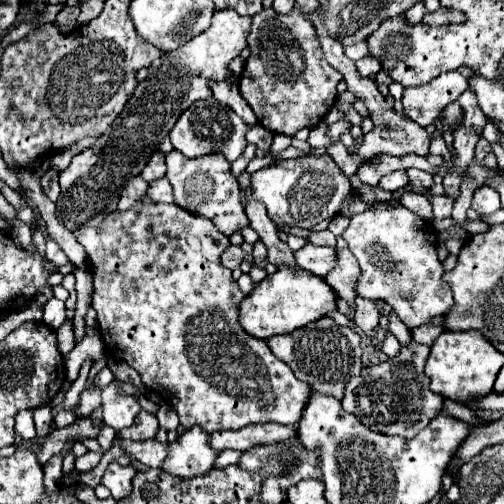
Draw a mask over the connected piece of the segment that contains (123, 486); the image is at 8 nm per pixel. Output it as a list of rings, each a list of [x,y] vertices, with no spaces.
[[[112,462],[104,476],[102,476],[102,484],[112,492],[112,498],[116,502],[120,502],[122,498],[126,498],[132,490],[132,476],[136,474],[136,470],[132,466],[120,466],[118,462]]]

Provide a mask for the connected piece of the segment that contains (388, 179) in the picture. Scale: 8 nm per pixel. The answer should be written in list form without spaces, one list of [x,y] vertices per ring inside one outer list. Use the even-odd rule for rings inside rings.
[[[398,170],[398,172],[392,172],[392,174],[384,176],[384,178],[380,180],[378,188],[388,190],[388,192],[394,192],[394,190],[406,186],[406,184],[408,184],[408,176],[406,176],[406,172],[404,172],[404,170]]]

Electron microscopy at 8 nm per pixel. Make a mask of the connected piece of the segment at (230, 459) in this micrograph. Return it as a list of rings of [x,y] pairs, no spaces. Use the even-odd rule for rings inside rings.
[[[224,450],[224,452],[220,452],[220,456],[216,458],[216,468],[224,468],[224,466],[230,466],[230,464],[238,464],[238,460],[240,460],[240,452],[236,452],[236,450]]]

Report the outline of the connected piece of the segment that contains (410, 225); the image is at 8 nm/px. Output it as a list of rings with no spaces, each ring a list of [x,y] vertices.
[[[382,204],[382,208],[356,214],[342,238],[362,268],[356,292],[364,298],[390,304],[394,314],[410,330],[434,316],[446,314],[454,306],[452,290],[442,280],[444,270],[436,256],[436,232],[406,208],[386,208],[386,204]]]

